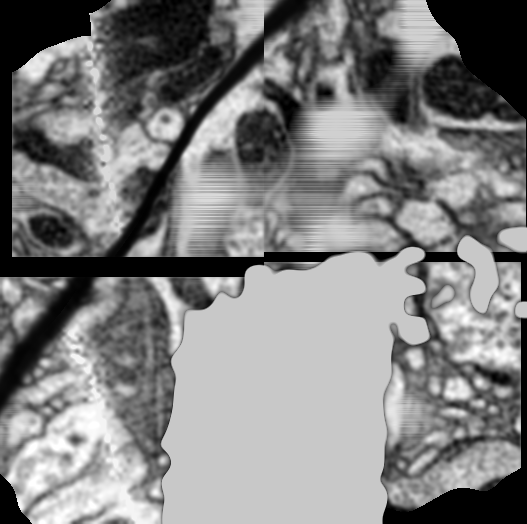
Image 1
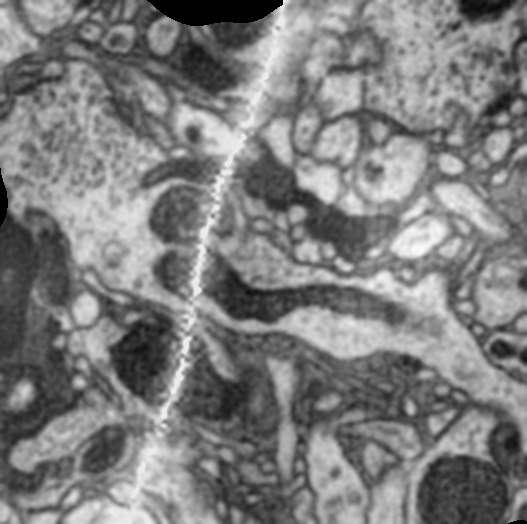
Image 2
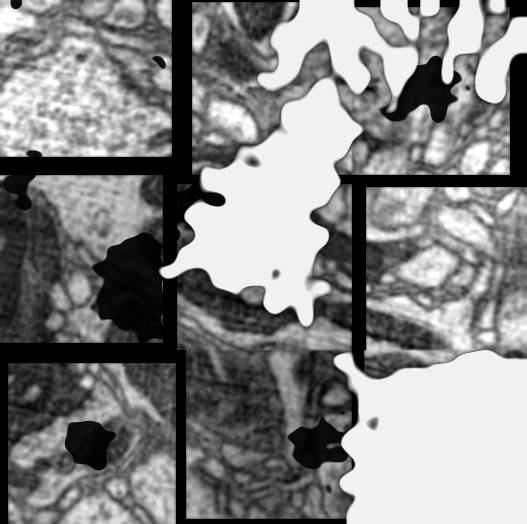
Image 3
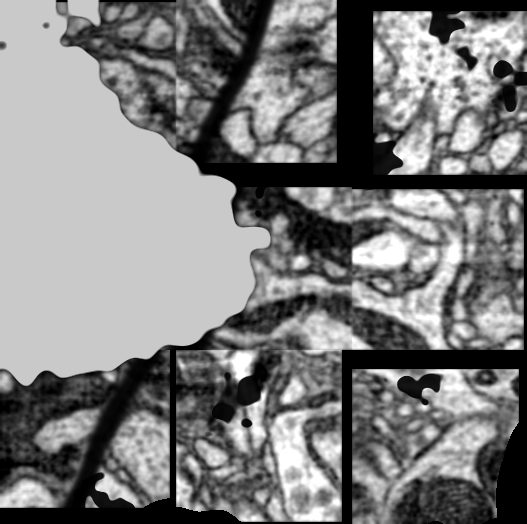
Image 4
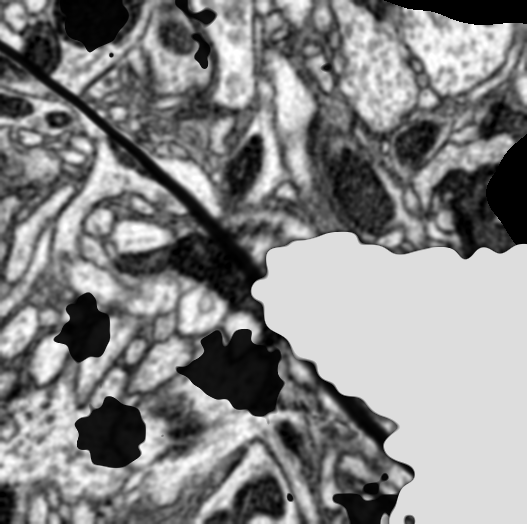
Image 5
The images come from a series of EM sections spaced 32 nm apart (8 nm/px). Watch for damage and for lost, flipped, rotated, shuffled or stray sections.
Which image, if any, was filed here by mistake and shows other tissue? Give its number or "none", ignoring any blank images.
none

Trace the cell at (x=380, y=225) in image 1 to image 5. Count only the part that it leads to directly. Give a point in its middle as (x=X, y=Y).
(x=164, y=357)

